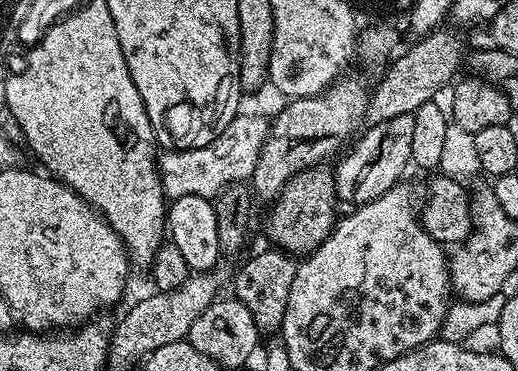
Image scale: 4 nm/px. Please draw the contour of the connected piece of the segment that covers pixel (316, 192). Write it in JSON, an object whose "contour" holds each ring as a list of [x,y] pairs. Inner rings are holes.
{"contour":[[[318,166],[295,174],[281,191],[281,195],[272,201],[269,217],[265,220],[265,232],[274,249],[288,252],[301,258],[313,251],[333,233],[338,219],[337,181],[328,167]]]}

